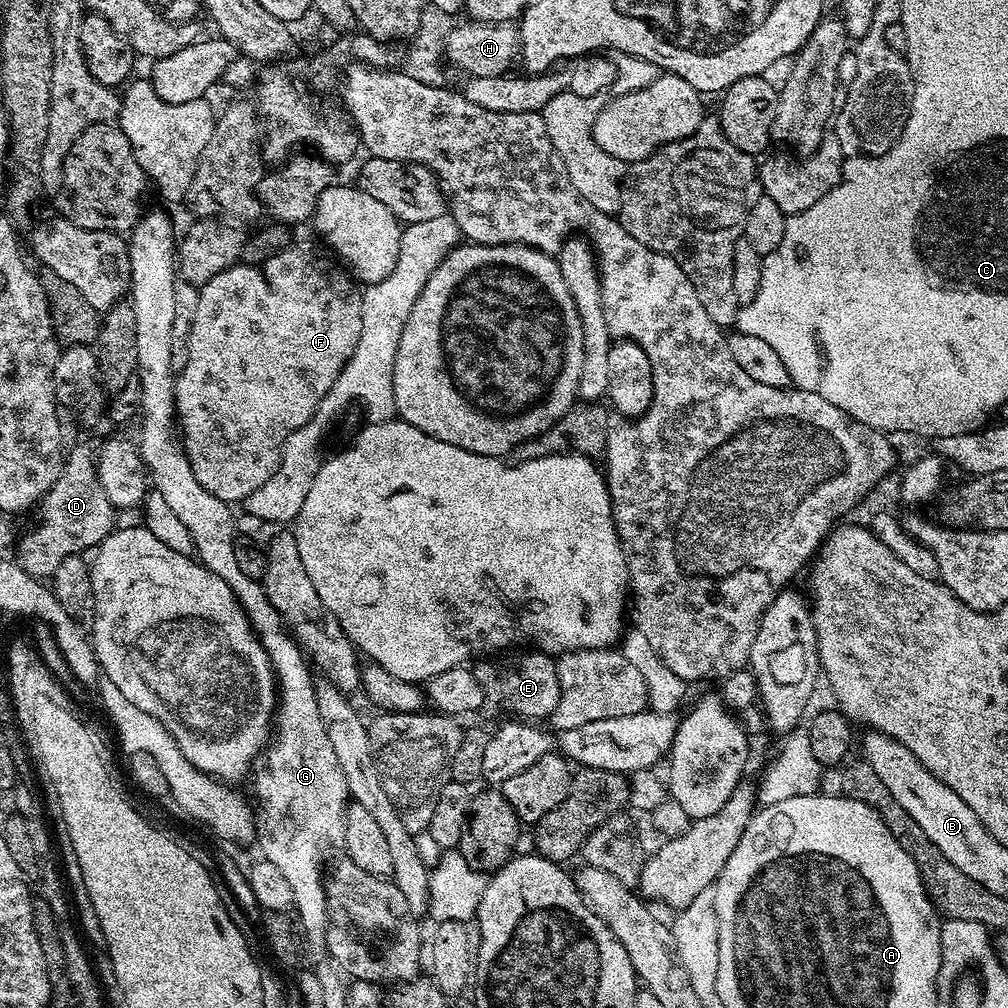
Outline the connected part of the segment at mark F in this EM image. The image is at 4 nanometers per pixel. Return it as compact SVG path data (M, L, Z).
M289 246L286 250L282 250L282 254L274 254L274 258L259 266L237 262L231 268L222 270L222 274L214 274L210 282L199 285L198 288L200 295L198 306L186 337L188 348L186 347L184 363L179 369L180 377L178 372L174 380L176 420L184 453L188 455L188 461L194 470L194 478L198 478L198 482L202 482L202 486L206 486L206 490L210 490L210 494L214 494L214 498L219 500L242 502L250 494L254 494L258 486L262 486L272 477L274 470L278 470L280 465L280 456L284 452L286 438L290 438L292 431L306 426L306 422L314 418L322 398L326 398L338 374L342 374L346 362L354 354L354 346L358 346L358 338L362 338L361 293L353 277L339 263L331 264L326 257L319 256L316 252L307 252L304 248L296 247Z

